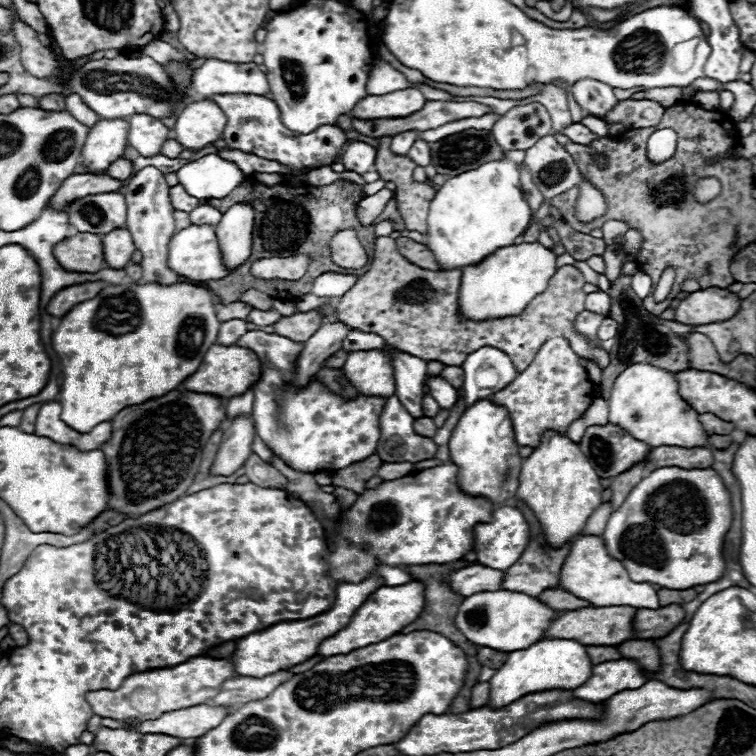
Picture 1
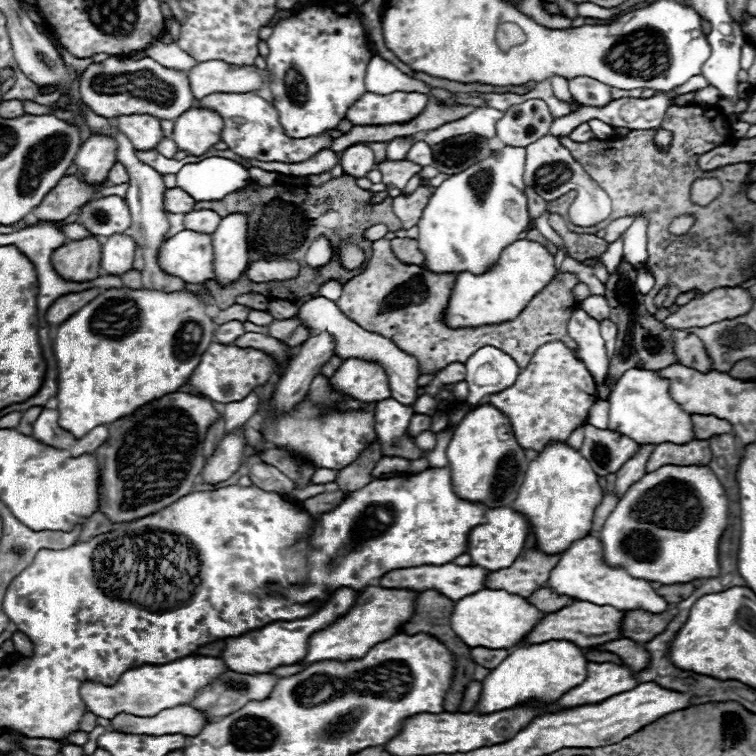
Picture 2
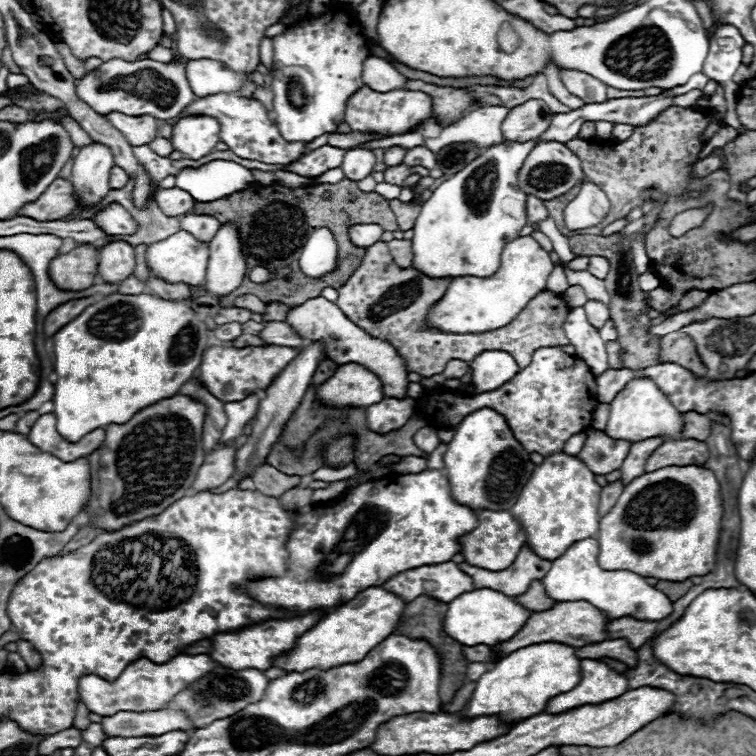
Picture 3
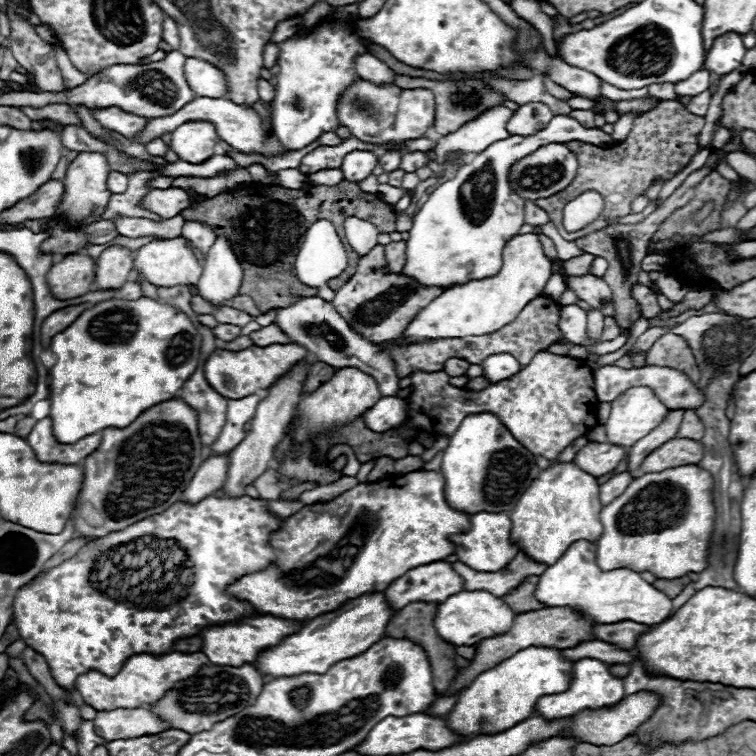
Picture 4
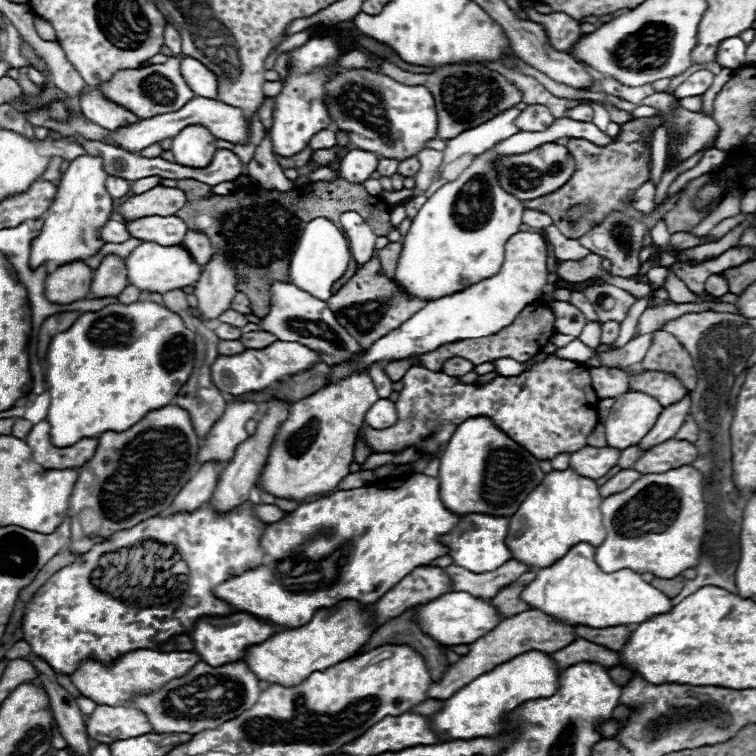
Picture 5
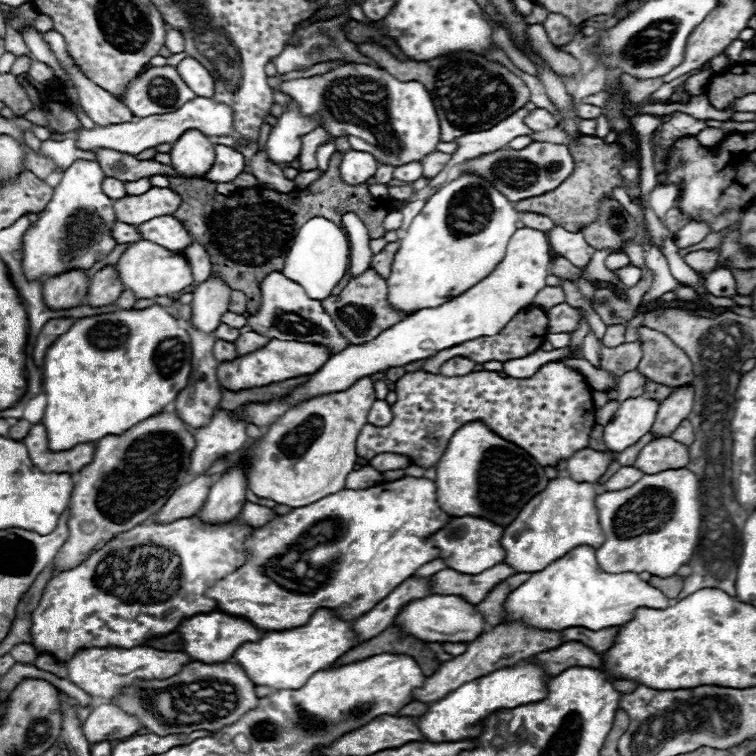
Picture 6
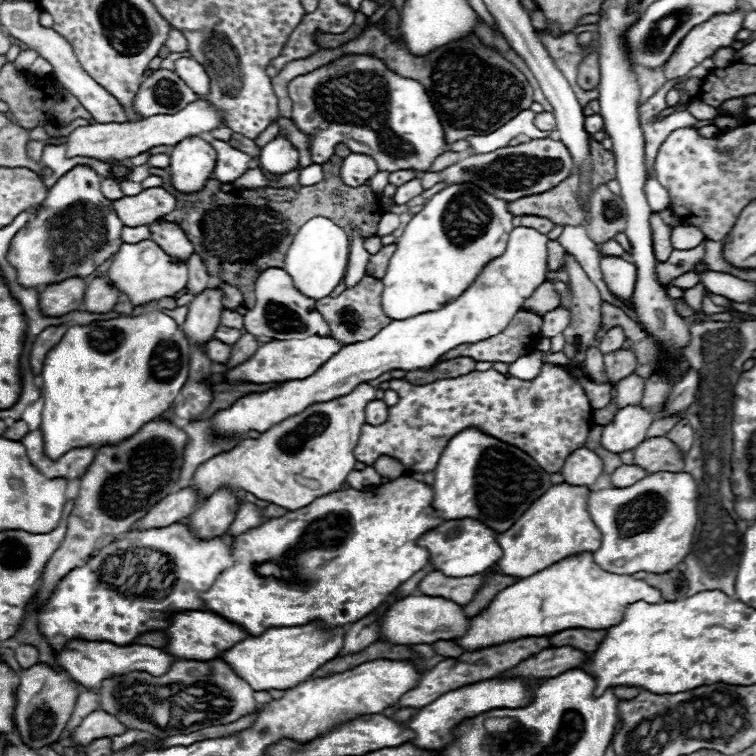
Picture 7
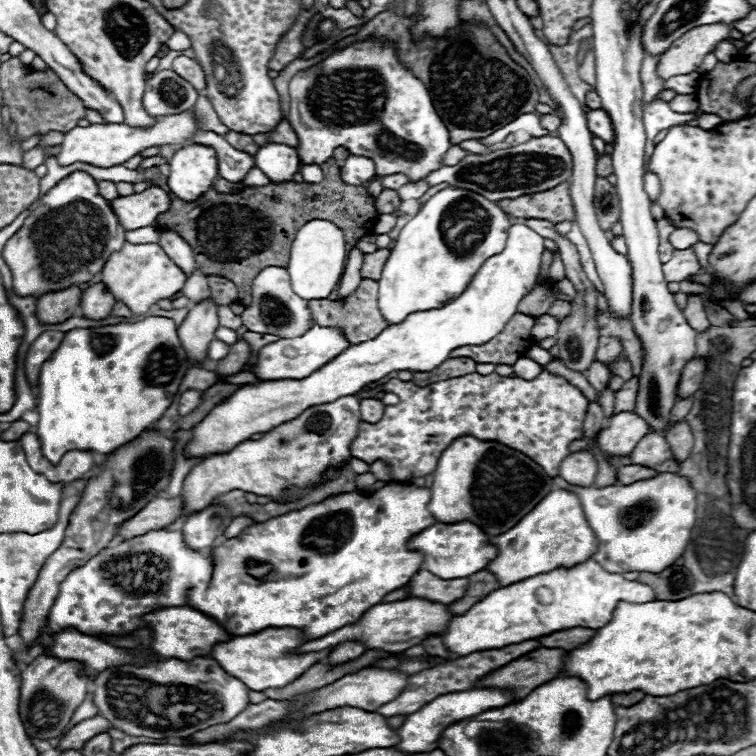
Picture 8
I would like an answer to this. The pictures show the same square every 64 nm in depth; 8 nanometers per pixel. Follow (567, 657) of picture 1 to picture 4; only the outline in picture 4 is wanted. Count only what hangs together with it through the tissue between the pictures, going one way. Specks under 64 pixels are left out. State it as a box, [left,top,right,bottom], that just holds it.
[446,646,574,734]

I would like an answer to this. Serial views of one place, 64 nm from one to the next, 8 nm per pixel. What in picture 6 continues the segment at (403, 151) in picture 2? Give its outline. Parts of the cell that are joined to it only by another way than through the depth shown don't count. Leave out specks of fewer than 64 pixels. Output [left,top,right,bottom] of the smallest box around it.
[374,164,394,184]

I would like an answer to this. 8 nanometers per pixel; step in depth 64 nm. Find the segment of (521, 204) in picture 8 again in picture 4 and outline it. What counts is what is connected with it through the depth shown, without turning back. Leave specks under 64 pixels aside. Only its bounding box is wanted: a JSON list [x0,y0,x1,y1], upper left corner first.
[536,100,704,240]

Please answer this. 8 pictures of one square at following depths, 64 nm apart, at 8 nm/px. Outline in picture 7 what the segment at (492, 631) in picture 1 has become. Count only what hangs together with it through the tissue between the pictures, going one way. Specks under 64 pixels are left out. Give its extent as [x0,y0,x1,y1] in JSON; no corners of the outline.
[380,596,470,644]

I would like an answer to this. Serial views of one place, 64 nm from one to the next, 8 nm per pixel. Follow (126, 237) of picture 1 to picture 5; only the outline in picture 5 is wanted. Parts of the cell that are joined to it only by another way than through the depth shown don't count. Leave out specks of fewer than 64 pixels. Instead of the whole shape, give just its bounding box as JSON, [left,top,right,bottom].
[92,254,128,296]

